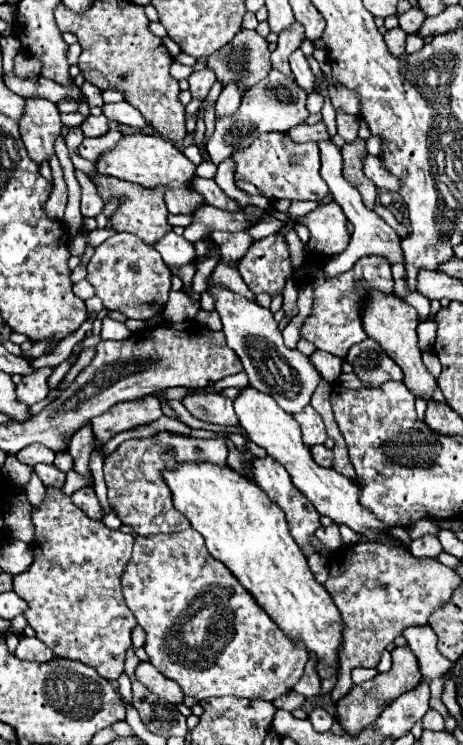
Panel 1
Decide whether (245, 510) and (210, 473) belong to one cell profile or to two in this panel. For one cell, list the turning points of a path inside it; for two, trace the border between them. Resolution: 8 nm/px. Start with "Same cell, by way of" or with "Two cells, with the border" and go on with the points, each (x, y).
Same cell, by way of (225, 494)

